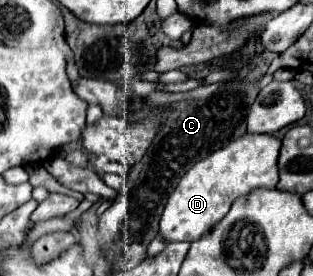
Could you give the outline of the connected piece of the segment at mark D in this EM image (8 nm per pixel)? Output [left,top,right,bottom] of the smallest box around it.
[159,135,281,243]

